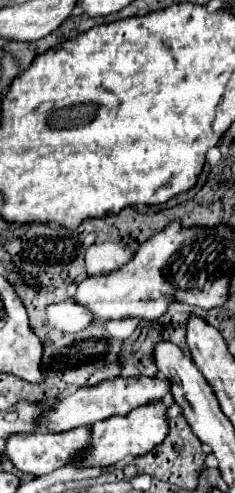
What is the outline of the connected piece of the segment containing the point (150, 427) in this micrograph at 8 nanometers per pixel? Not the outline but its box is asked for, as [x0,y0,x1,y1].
[80,401,168,467]

